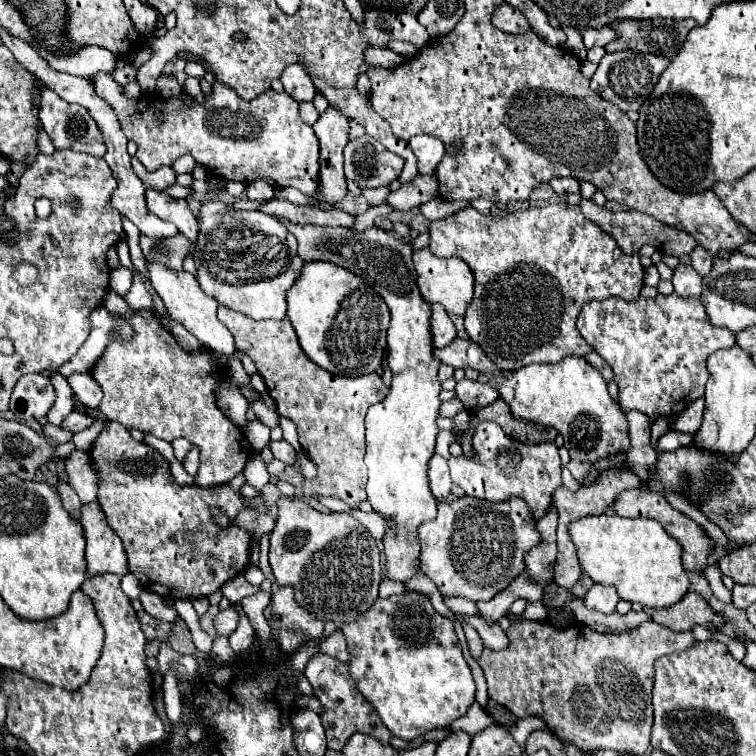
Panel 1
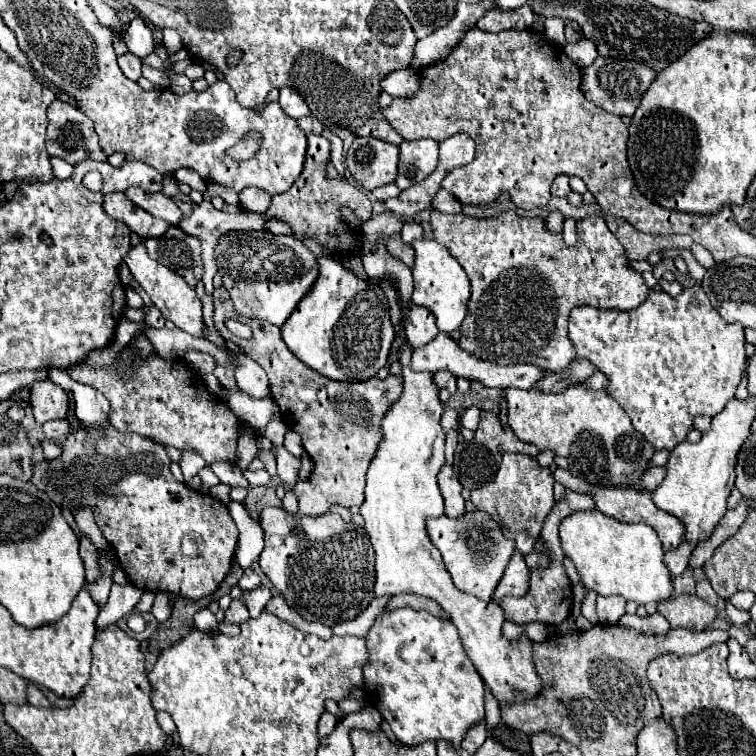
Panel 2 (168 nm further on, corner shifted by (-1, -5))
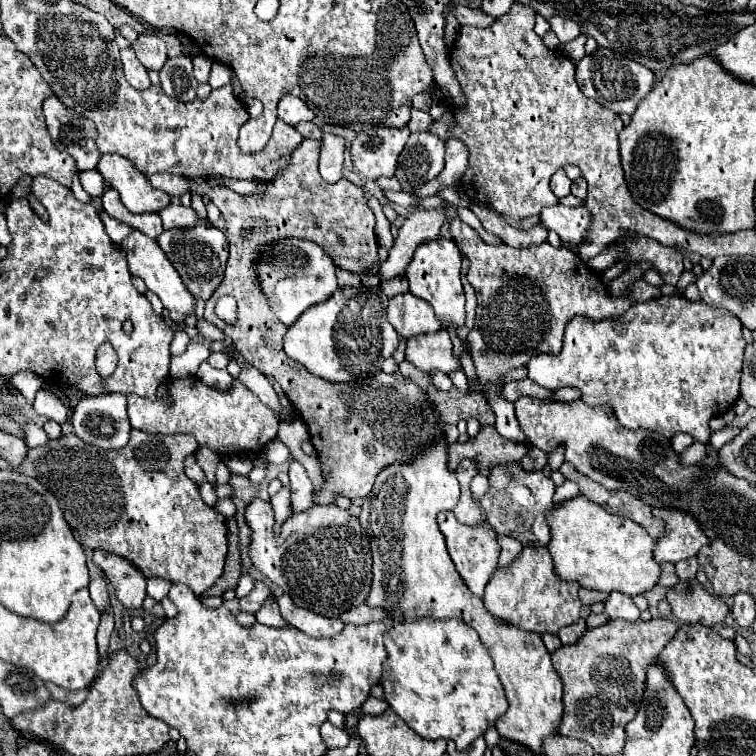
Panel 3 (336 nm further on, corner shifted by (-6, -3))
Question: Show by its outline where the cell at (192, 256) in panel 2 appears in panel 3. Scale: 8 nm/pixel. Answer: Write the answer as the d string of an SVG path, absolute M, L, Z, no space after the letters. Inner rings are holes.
M207 226L173 228L173 230L165 230L157 238L157 244L167 254L169 262L179 272L179 276L185 280L185 286L191 290L191 294L195 298L209 300L223 280L223 272L229 256L229 242L225 234L217 228L207 228Z

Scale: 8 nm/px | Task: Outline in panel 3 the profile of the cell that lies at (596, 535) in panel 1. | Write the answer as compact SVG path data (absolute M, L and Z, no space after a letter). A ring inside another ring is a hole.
M585 496L555 504L547 520L551 528L551 542L547 548L553 556L555 572L561 578L577 580L583 588L591 590L619 590L631 598L657 586L661 576L661 568L653 560L653 544L657 544L657 540L633 520L609 514Z

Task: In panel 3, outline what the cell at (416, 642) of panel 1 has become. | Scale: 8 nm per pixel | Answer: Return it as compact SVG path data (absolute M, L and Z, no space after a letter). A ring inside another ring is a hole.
M425 616L417 620L393 622L391 630L385 634L385 648L389 654L381 676L385 702L421 738L453 740L457 750L465 750L475 738L483 736L483 732L493 726L497 718L507 710L505 692L495 674L493 660L481 644L477 632L473 632L463 620L437 620Z

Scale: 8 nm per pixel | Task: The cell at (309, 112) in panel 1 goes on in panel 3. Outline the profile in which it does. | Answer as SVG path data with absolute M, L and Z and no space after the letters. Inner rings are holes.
M301 122L295 126L305 138L315 138L315 140L321 140L323 138L323 130L315 124L315 122Z

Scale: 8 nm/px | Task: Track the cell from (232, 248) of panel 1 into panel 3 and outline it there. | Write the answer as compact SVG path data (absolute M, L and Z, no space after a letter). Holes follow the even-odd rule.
M277 240L277 244L265 246L261 254L263 254L263 260L257 260L257 264L255 264L257 282L259 282L259 288L261 288L263 296L267 298L267 304L269 304L271 312L285 326L291 326L309 306L327 300L337 290L333 260L329 260L329 256L317 244L313 244L309 240Z

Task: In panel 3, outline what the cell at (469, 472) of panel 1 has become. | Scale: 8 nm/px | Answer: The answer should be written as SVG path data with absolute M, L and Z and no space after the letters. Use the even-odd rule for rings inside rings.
M509 462L499 464L489 474L489 490L485 496L481 496L481 508L489 520L489 524L495 528L497 534L513 536L523 546L547 546L551 532L547 524L547 512L553 506L553 494L555 484L551 478L547 478L539 470L525 470L521 462Z

